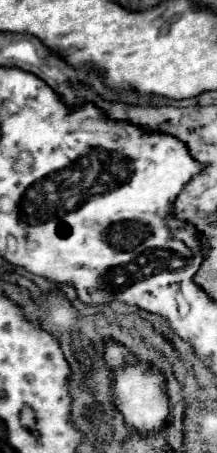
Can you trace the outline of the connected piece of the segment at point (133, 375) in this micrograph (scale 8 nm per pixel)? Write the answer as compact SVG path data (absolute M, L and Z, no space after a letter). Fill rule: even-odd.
M107 341L105 347L105 357L107 363L113 367L113 387L117 395L117 407L125 415L127 425L139 429L139 431L153 431L153 429L163 429L169 425L169 399L163 391L163 377L155 369L147 369L145 365L139 365L131 353L119 345Z

